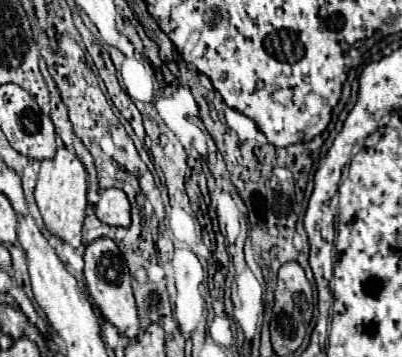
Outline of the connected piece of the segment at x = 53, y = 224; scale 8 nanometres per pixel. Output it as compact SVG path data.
M59 147L55 157L41 161L41 171L35 187L35 201L43 215L43 221L53 237L69 243L71 247L81 245L81 225L87 207L87 173L83 163L77 159L73 149Z

